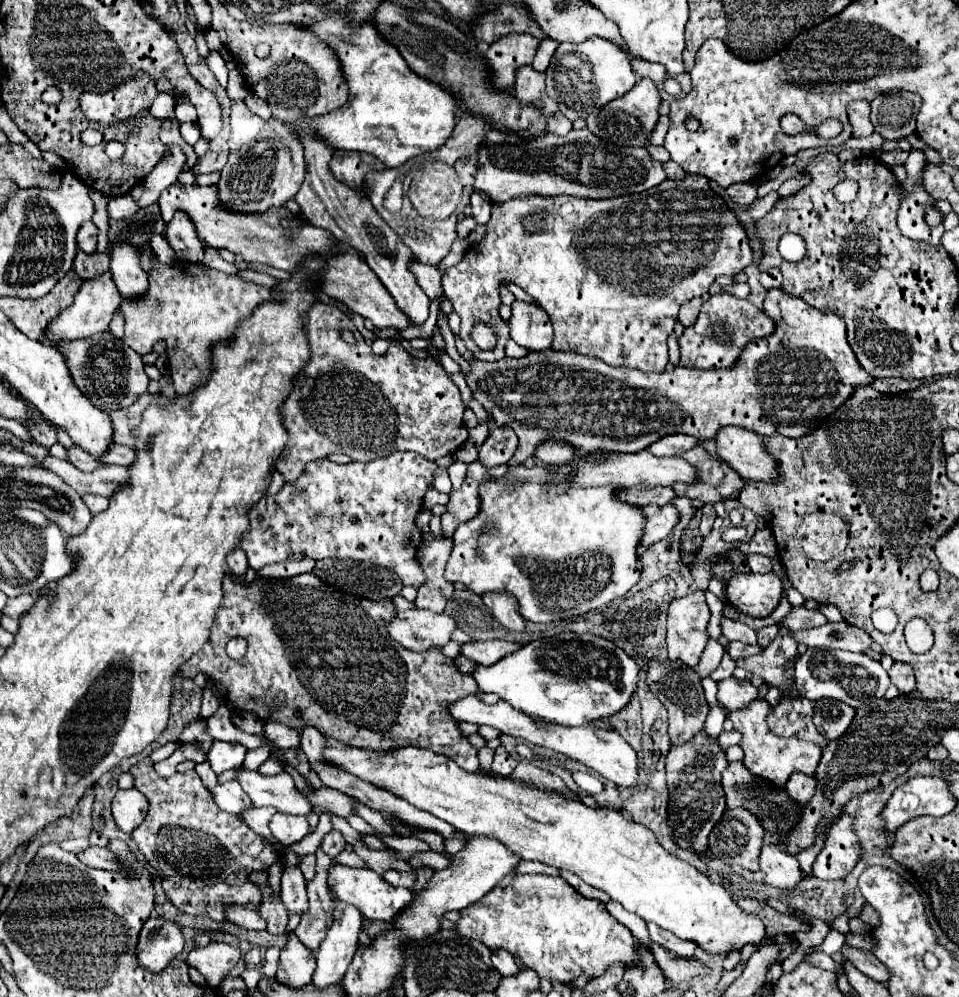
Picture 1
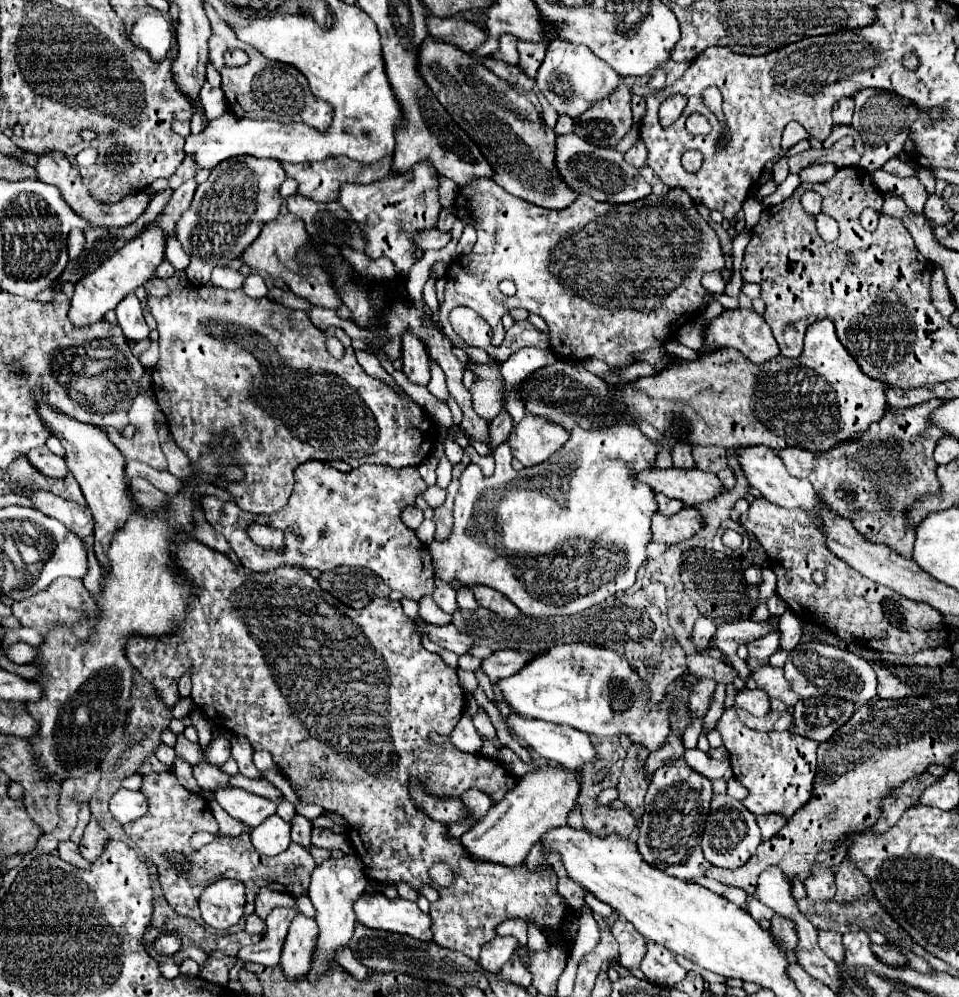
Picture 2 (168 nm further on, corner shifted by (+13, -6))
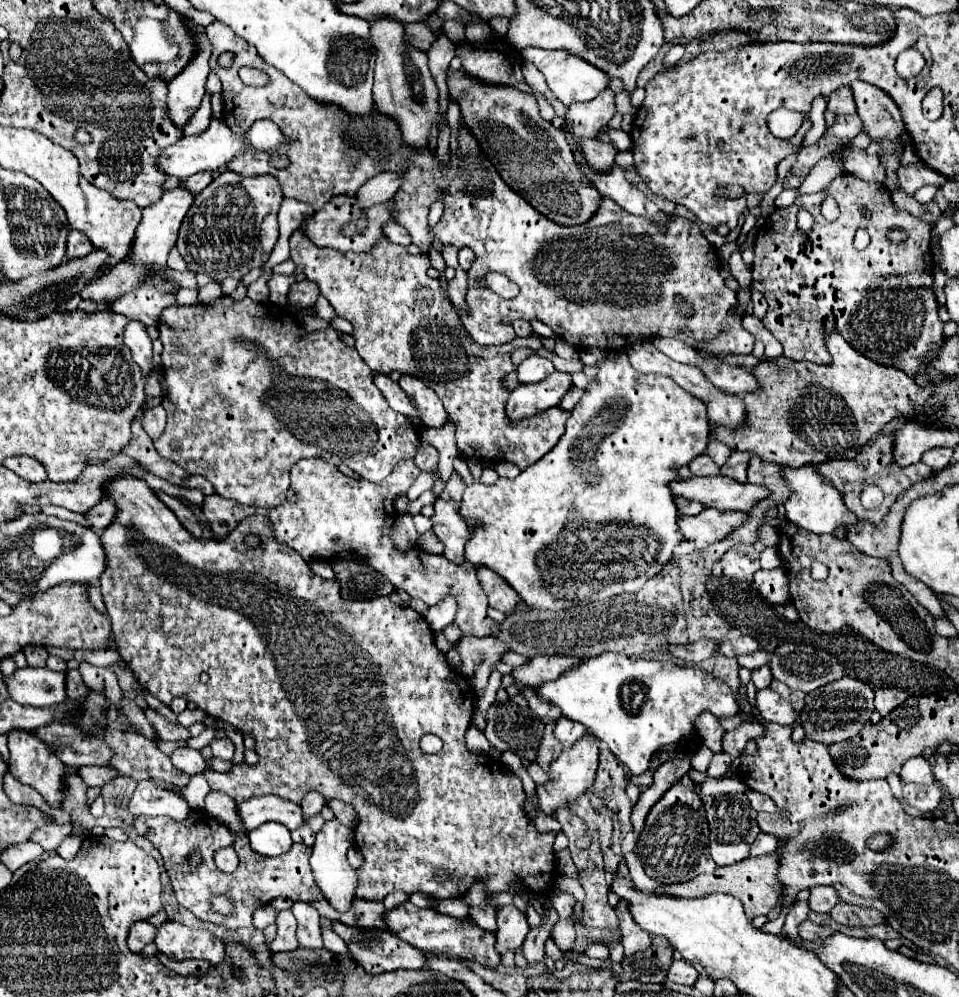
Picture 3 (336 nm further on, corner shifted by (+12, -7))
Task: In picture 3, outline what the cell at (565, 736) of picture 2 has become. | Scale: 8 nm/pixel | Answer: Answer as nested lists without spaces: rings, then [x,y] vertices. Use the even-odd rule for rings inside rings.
[[[562,716],[562,718],[556,722],[554,734],[556,734],[556,738],[558,738],[560,742],[574,744],[576,740],[580,740],[580,738],[586,734],[586,728],[584,728],[580,722],[574,722],[574,720]]]

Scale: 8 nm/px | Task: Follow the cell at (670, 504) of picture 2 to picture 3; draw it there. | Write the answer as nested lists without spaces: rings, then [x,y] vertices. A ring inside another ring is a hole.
[[[682,496],[676,498],[676,504],[678,504],[678,508],[680,508],[680,512],[682,512],[684,516],[698,516],[702,510],[706,510],[704,504],[700,504],[700,502],[696,502],[696,500],[686,500],[686,498],[682,498]]]

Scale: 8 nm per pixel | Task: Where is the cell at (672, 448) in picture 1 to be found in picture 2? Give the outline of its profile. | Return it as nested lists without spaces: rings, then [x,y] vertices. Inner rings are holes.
[[[675,443],[671,447],[671,457],[673,457],[673,467],[693,467],[693,457],[691,457],[691,445],[687,443]]]

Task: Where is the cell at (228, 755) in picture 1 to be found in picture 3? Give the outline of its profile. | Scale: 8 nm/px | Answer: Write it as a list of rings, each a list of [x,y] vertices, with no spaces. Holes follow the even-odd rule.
[[[214,738],[210,742],[210,748],[212,748],[212,754],[222,760],[232,760],[234,756],[234,744],[230,738]]]

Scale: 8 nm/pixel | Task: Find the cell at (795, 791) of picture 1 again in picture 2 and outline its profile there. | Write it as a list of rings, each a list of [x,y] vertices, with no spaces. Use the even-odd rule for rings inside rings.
[[[767,813],[767,815],[759,815],[757,823],[765,841],[771,839],[771,835],[775,835],[775,831],[779,831],[787,823],[787,817],[783,817],[781,813]]]

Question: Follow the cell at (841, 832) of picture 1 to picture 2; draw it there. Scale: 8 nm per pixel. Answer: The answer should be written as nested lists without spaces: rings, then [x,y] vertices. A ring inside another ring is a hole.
[[[811,865],[811,875],[805,879],[807,895],[815,901],[825,901],[835,895],[833,871],[825,865]]]

